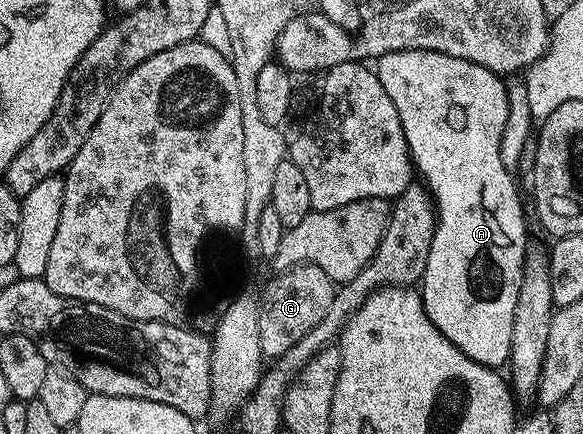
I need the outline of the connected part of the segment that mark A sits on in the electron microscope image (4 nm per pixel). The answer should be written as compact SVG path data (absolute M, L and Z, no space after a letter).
M403 49L397 53L387 53L378 58L374 65L374 72L379 77L386 95L394 103L398 111L398 119L402 123L402 131L408 144L408 152L412 158L412 164L417 170L424 169L424 181L432 192L431 200L434 202L434 213L440 218L435 218L432 230L432 242L426 259L426 267L422 278L422 296L424 299L424 310L428 320L434 323L434 327L446 339L466 354L470 359L489 367L500 367L509 360L511 351L511 329L514 327L515 304L518 303L520 285L523 283L524 251L525 245L529 243L530 237L526 232L524 220L524 201L516 190L516 181L508 174L504 166L505 154L500 152L500 143L505 136L504 127L508 118L508 91L501 74L492 73L486 67L478 63L470 63L466 59L458 59L454 55L435 53L425 49Z

